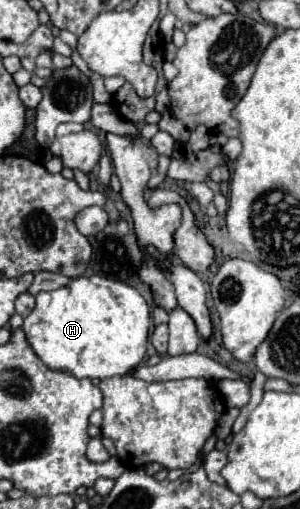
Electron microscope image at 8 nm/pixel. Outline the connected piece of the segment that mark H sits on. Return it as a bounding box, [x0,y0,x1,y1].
[22,276,150,378]

